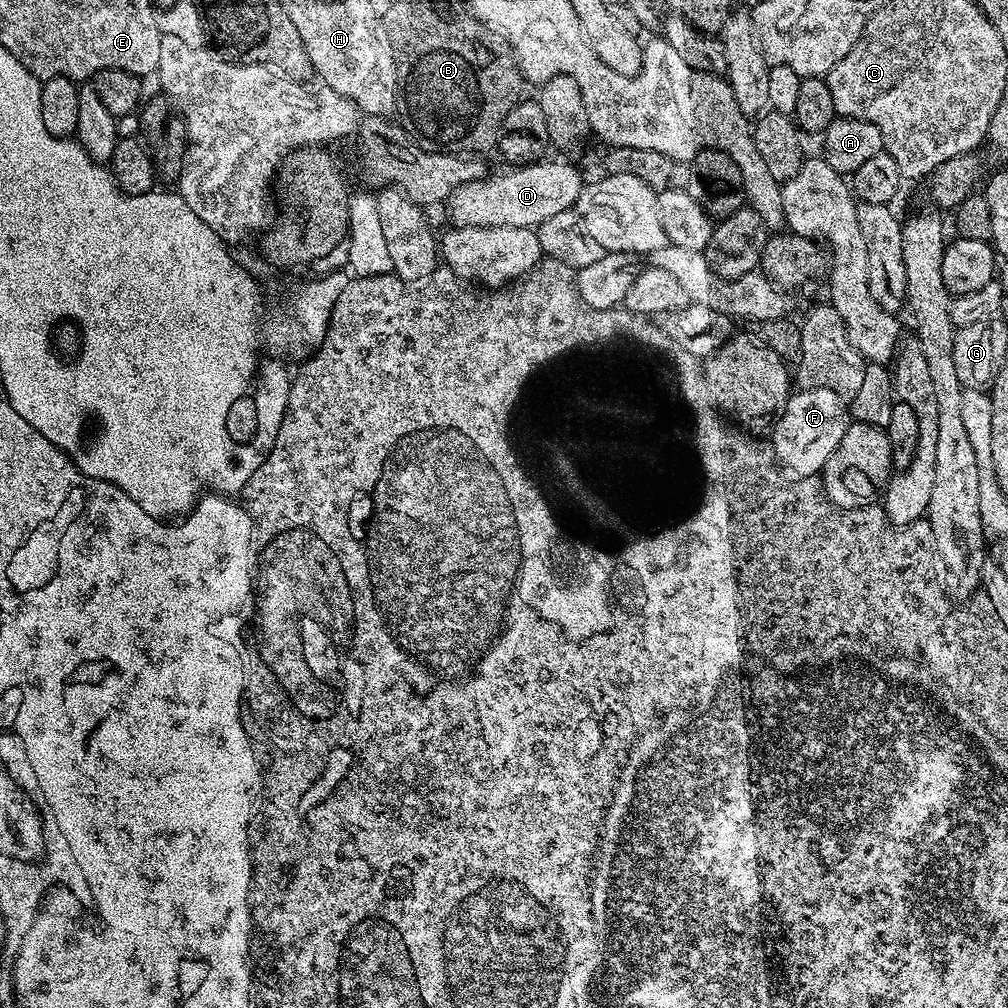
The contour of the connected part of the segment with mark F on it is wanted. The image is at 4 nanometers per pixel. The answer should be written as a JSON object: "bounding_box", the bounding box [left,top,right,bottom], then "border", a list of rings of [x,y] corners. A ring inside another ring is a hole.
{"bounding_box":[770,388,850,478],"border":[[[804,388],[799,391],[791,393],[786,410],[790,414],[790,433],[786,436],[786,442],[783,444],[781,441],[784,436],[783,432],[773,427],[771,429],[773,444],[770,452],[776,458],[782,453],[792,471],[802,474],[803,477],[812,478],[820,474],[826,466],[826,460],[838,447],[850,420],[846,415],[845,401],[834,390]]]}

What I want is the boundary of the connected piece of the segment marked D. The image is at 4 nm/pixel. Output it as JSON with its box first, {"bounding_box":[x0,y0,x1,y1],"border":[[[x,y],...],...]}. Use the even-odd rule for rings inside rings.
{"bounding_box":[446,159,582,229],"border":[[[548,159],[513,167],[513,172],[504,172],[501,176],[489,175],[483,180],[471,180],[458,186],[446,201],[447,207],[452,207],[451,223],[464,227],[535,229],[554,214],[571,209],[582,189],[580,172],[572,164]]]}

